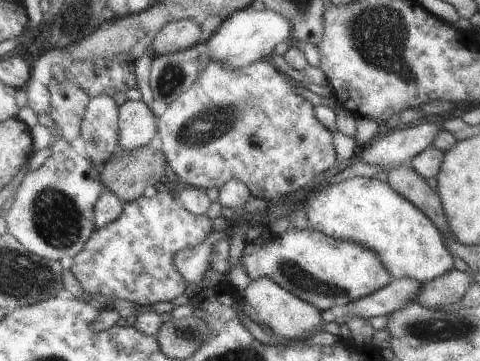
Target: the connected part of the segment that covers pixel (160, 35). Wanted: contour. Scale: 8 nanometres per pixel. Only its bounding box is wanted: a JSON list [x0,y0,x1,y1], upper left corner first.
[151,19,200,55]

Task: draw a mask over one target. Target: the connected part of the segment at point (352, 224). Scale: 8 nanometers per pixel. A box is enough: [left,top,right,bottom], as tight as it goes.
[299,177,454,283]

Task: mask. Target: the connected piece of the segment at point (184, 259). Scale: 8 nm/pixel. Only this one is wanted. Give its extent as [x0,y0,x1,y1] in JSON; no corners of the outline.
[174,230,230,284]

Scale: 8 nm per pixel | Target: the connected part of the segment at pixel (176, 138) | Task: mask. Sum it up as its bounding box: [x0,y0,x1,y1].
[157,59,337,209]

